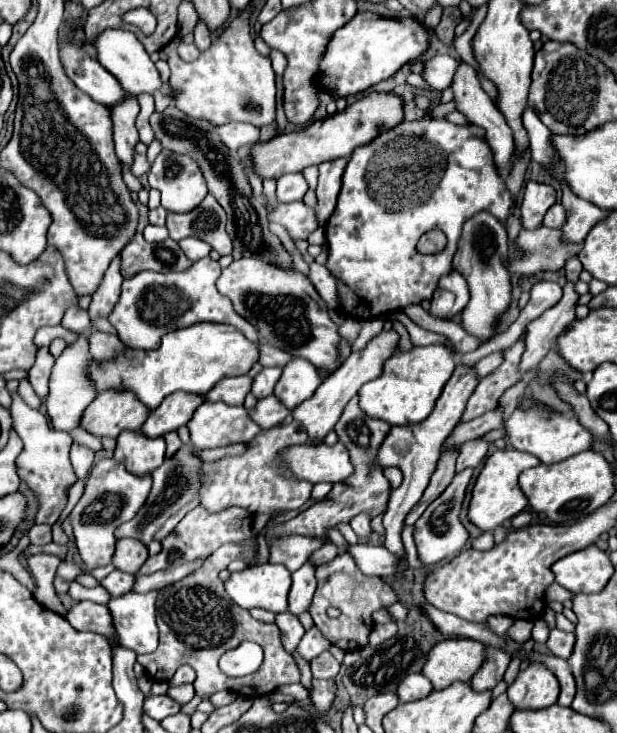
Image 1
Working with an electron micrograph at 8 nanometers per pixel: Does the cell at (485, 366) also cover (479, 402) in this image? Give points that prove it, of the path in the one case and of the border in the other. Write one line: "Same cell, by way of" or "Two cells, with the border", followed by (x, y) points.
Two cells, with the border (480, 381), (482, 379), (485, 379), (488, 375), (490, 375), (490, 373), (493, 373), (503, 363), (503, 353), (501, 352)

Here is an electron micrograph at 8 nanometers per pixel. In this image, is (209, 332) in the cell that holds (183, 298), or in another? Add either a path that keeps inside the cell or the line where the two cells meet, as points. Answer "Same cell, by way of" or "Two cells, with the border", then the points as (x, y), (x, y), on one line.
Two cells, with the border (153, 349), (159, 347), (161, 338), (166, 333), (203, 322), (232, 325), (232, 327), (241, 331), (242, 335), (245, 335), (252, 343), (257, 344)

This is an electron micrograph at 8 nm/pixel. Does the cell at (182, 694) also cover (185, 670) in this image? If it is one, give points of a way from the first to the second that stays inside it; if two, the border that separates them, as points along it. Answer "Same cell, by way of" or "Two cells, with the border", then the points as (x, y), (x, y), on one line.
Two cells, with the border (170, 686), (178, 686), (186, 683), (193, 684)

